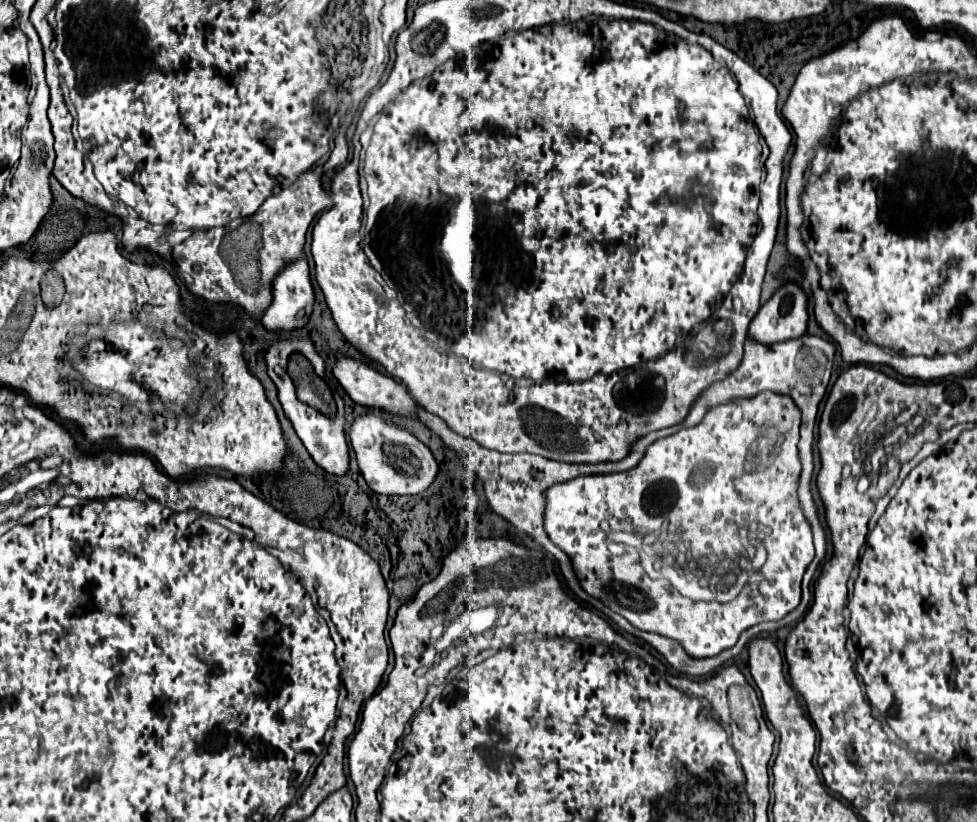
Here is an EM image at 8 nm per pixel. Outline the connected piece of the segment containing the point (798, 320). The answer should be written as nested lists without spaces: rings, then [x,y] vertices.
[[[792,280],[784,282],[750,322],[748,336],[762,344],[798,338],[808,324],[808,294]]]

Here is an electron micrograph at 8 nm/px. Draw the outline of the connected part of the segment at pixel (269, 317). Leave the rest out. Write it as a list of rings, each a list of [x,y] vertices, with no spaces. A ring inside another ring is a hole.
[[[304,258],[286,262],[272,280],[272,302],[262,314],[262,324],[268,330],[294,330],[306,322],[296,322],[300,310],[306,310],[306,320],[312,312],[314,292],[310,284],[308,262]]]

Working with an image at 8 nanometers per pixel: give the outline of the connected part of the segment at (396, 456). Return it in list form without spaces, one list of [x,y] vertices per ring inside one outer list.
[[[378,408],[356,414],[348,436],[366,484],[378,494],[418,494],[426,490],[438,474],[438,464],[430,448],[412,432],[386,422]]]

